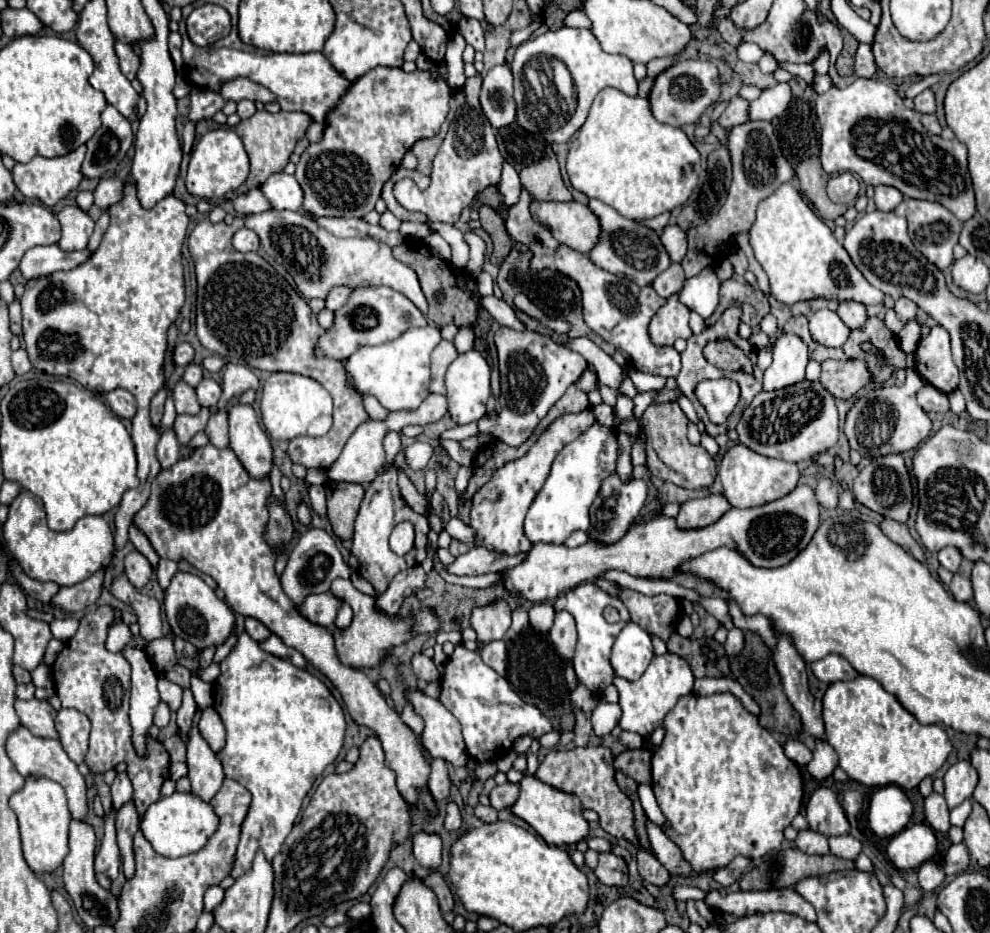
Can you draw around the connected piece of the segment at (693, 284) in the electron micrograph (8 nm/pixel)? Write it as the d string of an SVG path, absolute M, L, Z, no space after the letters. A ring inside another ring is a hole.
M705 268L699 276L685 280L679 300L693 312L709 318L719 302L719 278L713 268Z

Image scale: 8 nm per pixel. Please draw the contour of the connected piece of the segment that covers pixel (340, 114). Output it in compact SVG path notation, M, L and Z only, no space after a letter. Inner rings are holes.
M373 68L365 76L353 82L347 94L339 100L337 108L327 118L327 128L321 142L309 144L309 148L301 154L297 164L295 178L303 190L303 210L323 218L363 218L367 212L375 208L377 198L381 196L383 184L391 178L401 158L417 140L433 138L449 112L451 88L447 82L433 80L429 72L403 72L401 68Z

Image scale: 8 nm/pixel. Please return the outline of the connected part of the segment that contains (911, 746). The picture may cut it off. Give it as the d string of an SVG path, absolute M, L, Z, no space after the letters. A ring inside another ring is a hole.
M869 676L829 684L823 696L823 722L825 738L839 756L839 768L871 788L895 784L911 790L923 778L933 776L951 752L951 742L941 726L921 724L893 694Z

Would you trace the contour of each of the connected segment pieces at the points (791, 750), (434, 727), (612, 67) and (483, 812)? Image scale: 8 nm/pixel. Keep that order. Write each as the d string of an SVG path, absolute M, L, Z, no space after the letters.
M787 740L785 742L785 754L799 766L807 766L811 760L811 750L799 740Z
M407 686L405 698L411 702L413 710L425 720L421 742L431 752L431 756L443 758L455 766L465 766L469 756L457 718L445 706L441 706L439 700L427 696L421 690L413 690Z
M559 28L555 32L545 32L533 40L527 40L523 42L515 56L513 56L513 62L511 62L511 70L513 70L513 76L515 76L515 102L517 102L517 122L529 130L529 132L541 132L541 128L537 124L533 124L525 105L525 88L523 86L523 67L527 64L533 56L539 56L539 54L545 54L545 56L555 56L559 60L565 62L565 66L569 68L571 76L573 76L573 82L575 82L575 88L577 88L577 110L575 114L569 118L569 122L557 130L543 130L543 136L547 142L567 142L581 126L583 122L587 120L587 112L593 104L593 98L607 86L611 88L617 88L621 92L625 92L627 96L637 96L637 80L633 76L633 62L629 62L629 58L625 58L623 54L607 54L601 50L597 38L591 34L591 30L575 30L575 28Z
M477 804L475 806L475 816L483 822L495 822L497 820L497 810L493 806L483 806L483 804Z

